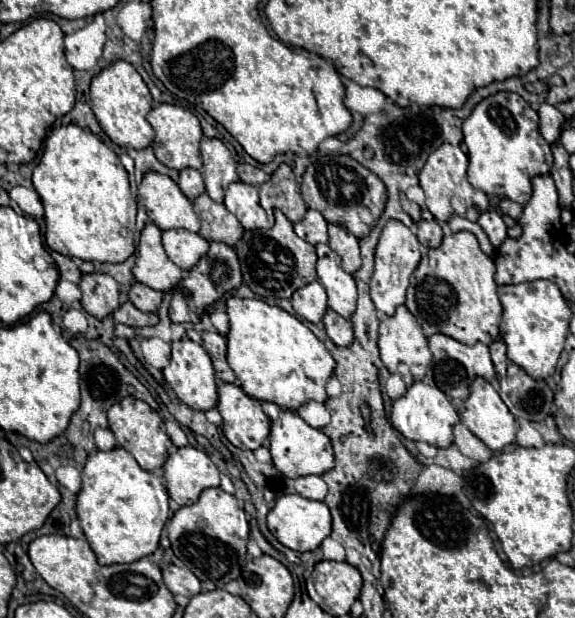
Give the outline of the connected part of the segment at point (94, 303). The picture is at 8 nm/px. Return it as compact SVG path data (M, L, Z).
M99 271L83 275L79 289L83 293L81 305L93 317L107 317L119 307L119 285L113 277Z

